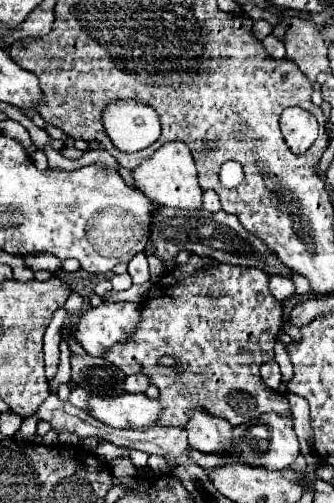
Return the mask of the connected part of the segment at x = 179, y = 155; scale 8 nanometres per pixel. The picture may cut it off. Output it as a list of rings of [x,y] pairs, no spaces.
[[[180,141],[162,145],[158,149],[158,153],[154,153],[150,159],[142,161],[140,167],[132,171],[132,175],[134,175],[136,187],[158,205],[176,207],[176,209],[202,209],[204,191],[198,183],[196,165],[194,165],[190,149]]]

